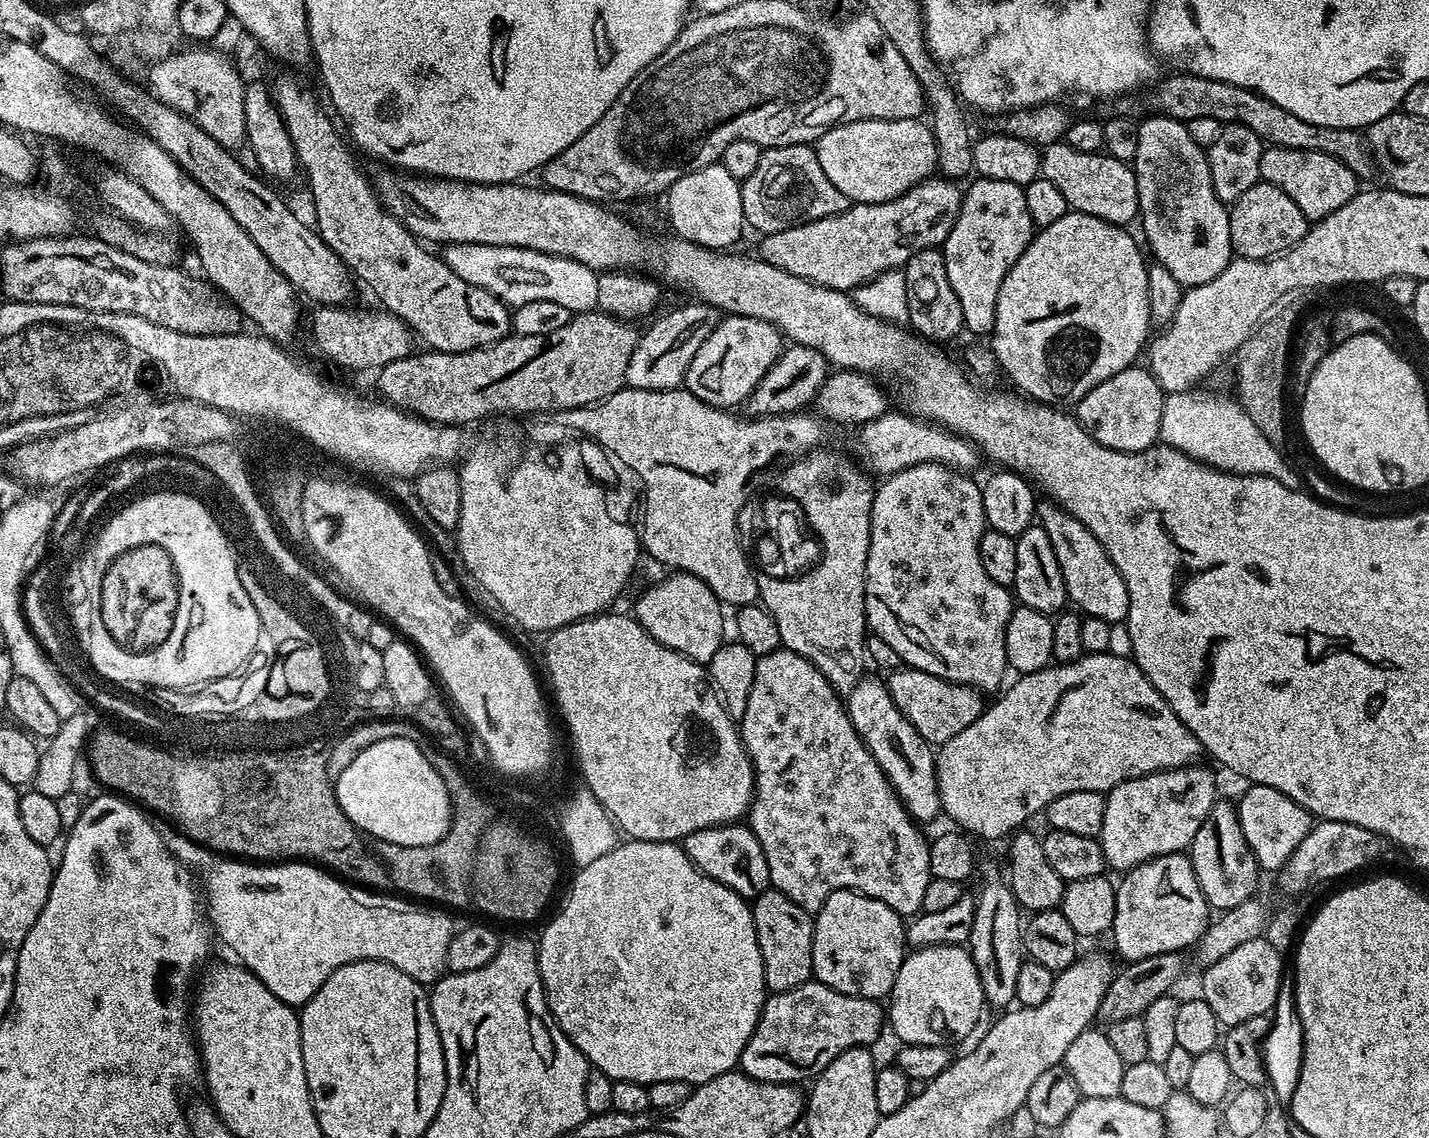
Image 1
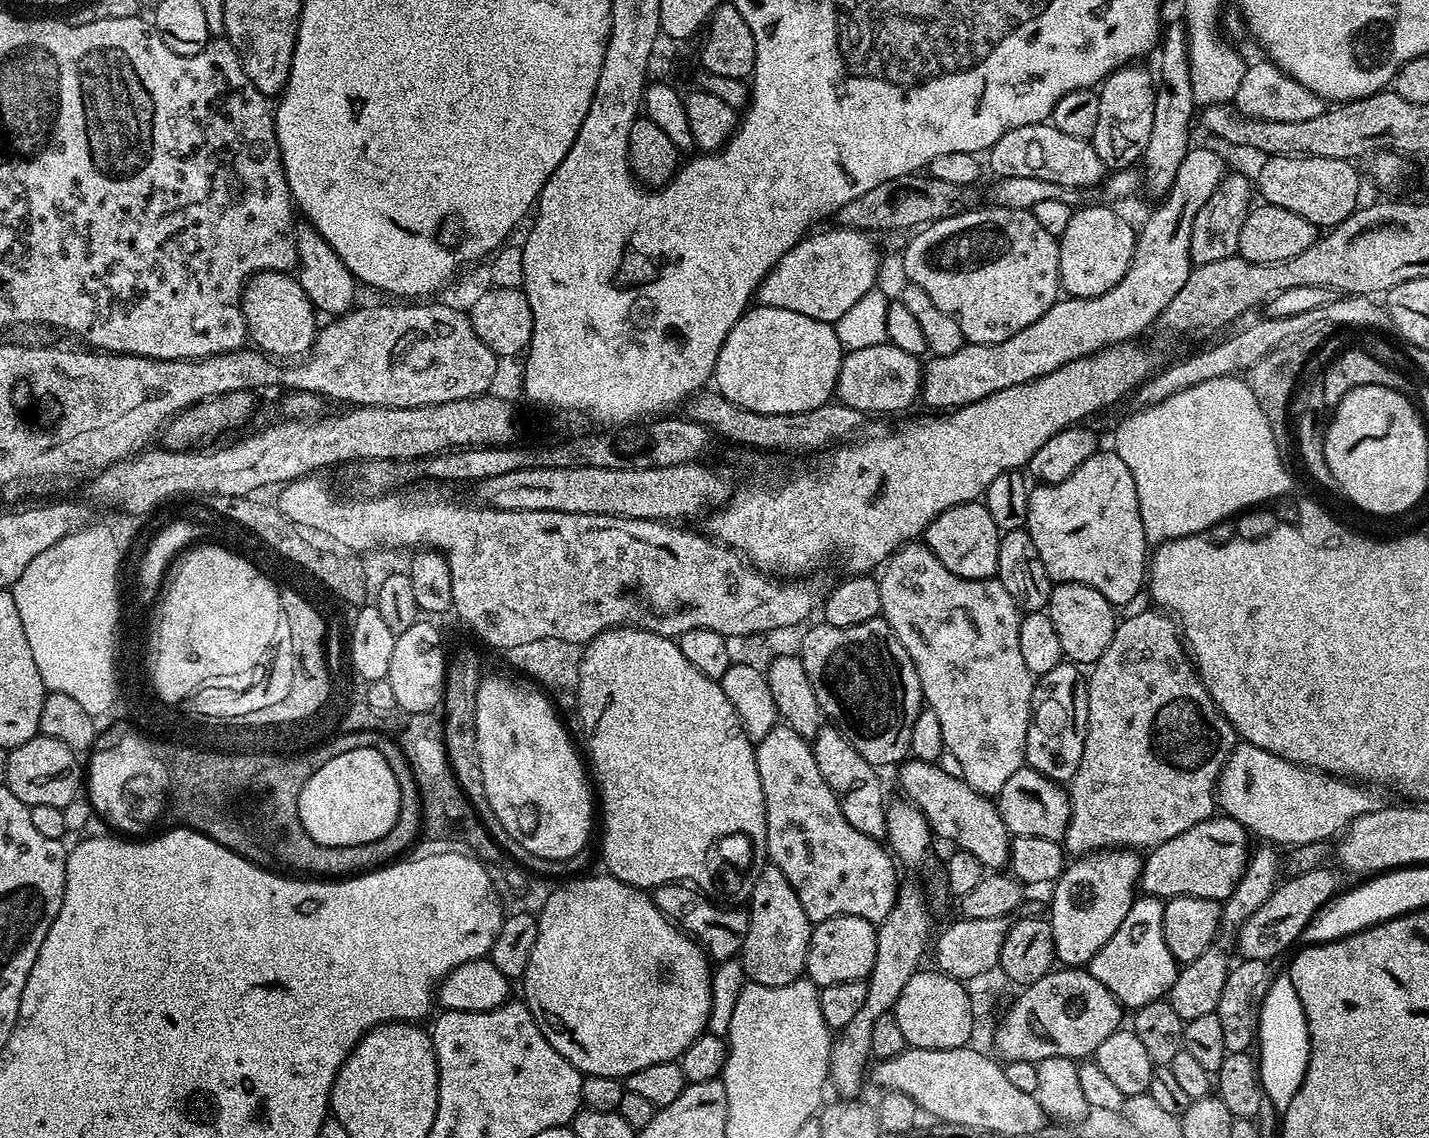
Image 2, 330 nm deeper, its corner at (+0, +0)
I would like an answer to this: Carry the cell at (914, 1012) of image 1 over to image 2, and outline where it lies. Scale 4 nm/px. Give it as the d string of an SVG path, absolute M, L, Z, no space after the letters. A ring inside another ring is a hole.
M939 970L915 972L906 982L894 1009L898 1026L910 1048L946 1050L963 1048L970 1038L972 1024L970 998L963 983Z

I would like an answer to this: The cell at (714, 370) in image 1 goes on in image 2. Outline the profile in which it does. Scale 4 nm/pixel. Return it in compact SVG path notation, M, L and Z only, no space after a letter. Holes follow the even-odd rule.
M765 304L752 306L738 318L730 334L726 334L722 350L718 350L714 388L739 408L758 414L802 414L806 410L818 410L818 406L833 399L845 353L833 325L818 322L818 318L806 318L806 314L794 314L794 310L778 310Z

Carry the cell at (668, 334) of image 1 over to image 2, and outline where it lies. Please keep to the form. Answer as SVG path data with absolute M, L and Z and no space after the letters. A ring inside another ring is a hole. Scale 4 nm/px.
M831 226L825 232L813 231L796 243L790 250L786 250L786 254L782 254L782 258L778 258L778 262L764 276L764 281L760 283L756 289L755 299L760 304L766 306L774 306L778 310L794 310L794 314L806 314L806 318L818 318L818 322L826 322L835 325L838 318L842 318L842 314L846 314L846 310L850 310L850 306L854 306L854 302L858 302L858 298L862 298L862 294L873 291L877 287L876 275L880 272L880 252L876 249L876 244L871 235L867 232L860 232L856 228L842 228L839 226Z

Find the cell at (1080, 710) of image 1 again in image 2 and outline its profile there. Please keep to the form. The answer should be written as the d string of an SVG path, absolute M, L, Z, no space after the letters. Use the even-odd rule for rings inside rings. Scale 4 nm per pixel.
M1240 742L1220 772L1216 799L1219 811L1237 820L1253 837L1261 836L1264 839L1261 841L1272 846L1295 846L1332 840L1354 818L1378 810L1382 800L1376 792L1379 791L1363 783L1303 768L1286 758L1278 758L1278 754L1270 754L1270 750Z

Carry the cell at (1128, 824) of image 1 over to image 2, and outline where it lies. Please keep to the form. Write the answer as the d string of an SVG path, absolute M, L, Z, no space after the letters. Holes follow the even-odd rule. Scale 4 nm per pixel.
M1110 848L1098 852L1089 852L1087 856L1073 859L1065 867L1064 872L1051 885L1052 916L1050 923L1054 934L1054 950L1056 959L1064 966L1084 966L1118 930L1122 918L1126 918L1132 903L1138 899L1138 885L1140 882L1140 869L1142 856L1139 851L1126 848Z

